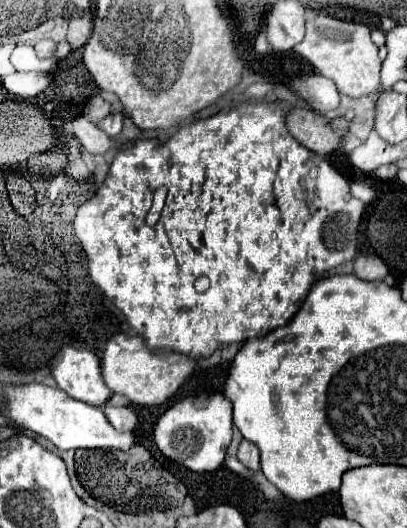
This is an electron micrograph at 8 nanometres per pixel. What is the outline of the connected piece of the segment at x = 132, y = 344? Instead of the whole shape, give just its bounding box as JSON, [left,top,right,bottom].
[102,334,196,406]

